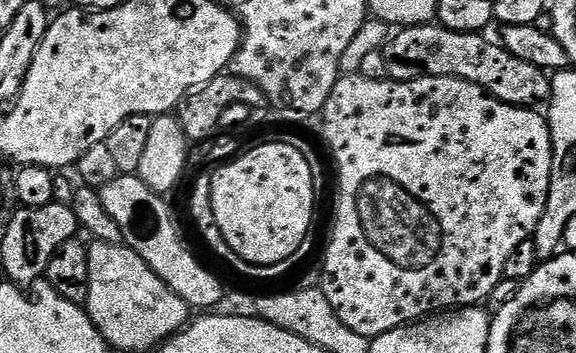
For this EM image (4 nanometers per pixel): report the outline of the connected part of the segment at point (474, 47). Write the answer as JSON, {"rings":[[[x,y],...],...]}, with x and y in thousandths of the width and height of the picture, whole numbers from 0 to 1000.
{"rings":[[[752,59],[691,85],[665,136],[675,221],[701,229],[731,224],[736,212],[790,218],[832,241],[880,297],[932,309],[951,295],[957,224],[948,193],[922,184],[922,173],[901,173],[901,161],[870,130],[868,119],[856,113],[854,122],[842,105],[826,88],[785,88]]]}

